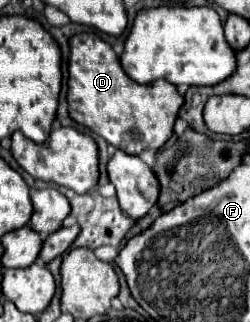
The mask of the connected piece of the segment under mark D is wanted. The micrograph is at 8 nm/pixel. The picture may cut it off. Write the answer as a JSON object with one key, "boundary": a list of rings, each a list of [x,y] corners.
{"boundary":[[[95,32],[75,34],[71,40],[69,56],[69,114],[79,124],[103,136],[111,146],[139,156],[145,150],[161,150],[173,136],[173,124],[179,116],[183,96],[167,80],[153,84],[133,82],[121,68],[115,50],[101,40]]]}

